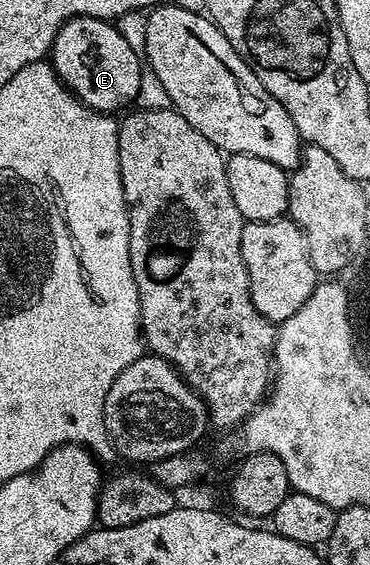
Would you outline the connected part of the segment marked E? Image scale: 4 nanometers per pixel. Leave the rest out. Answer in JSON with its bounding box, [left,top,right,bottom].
[48,16,144,114]

